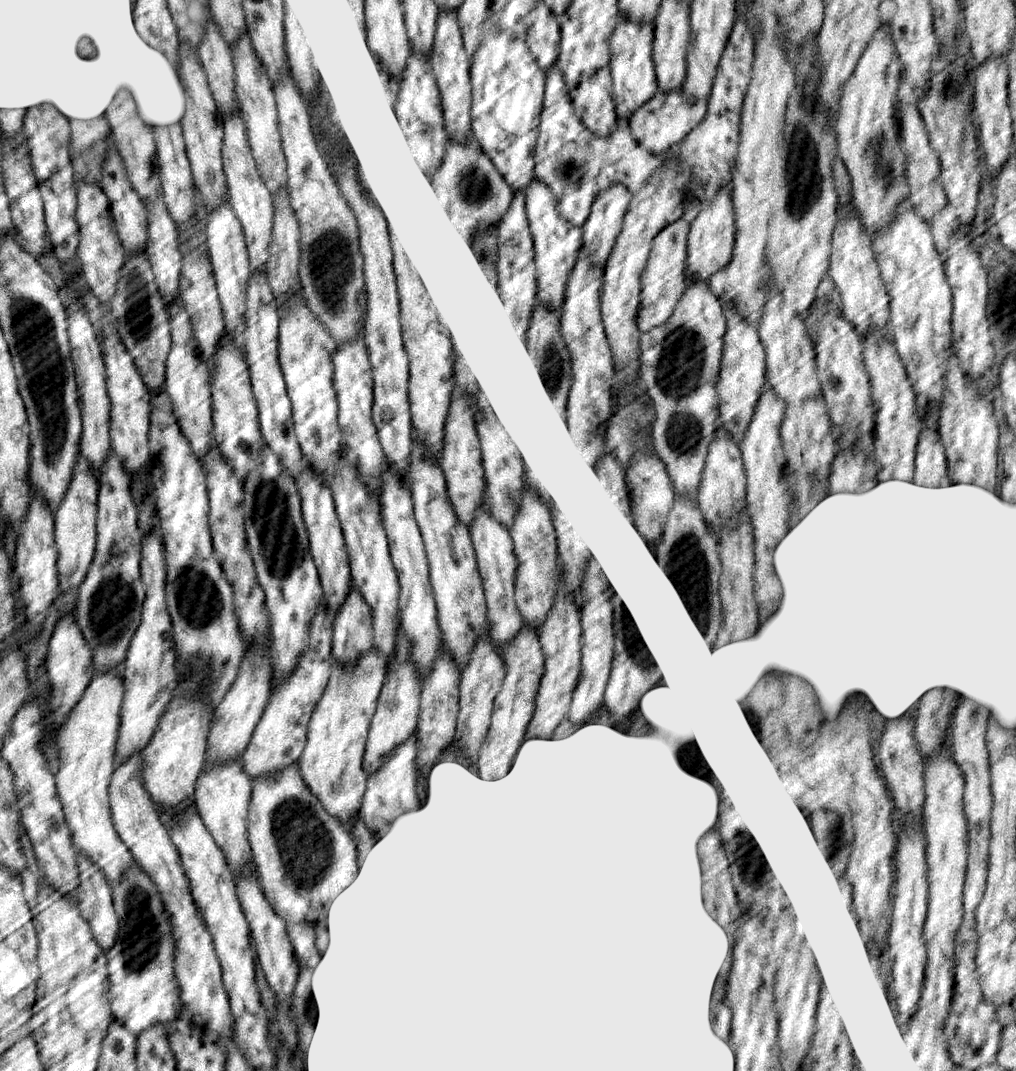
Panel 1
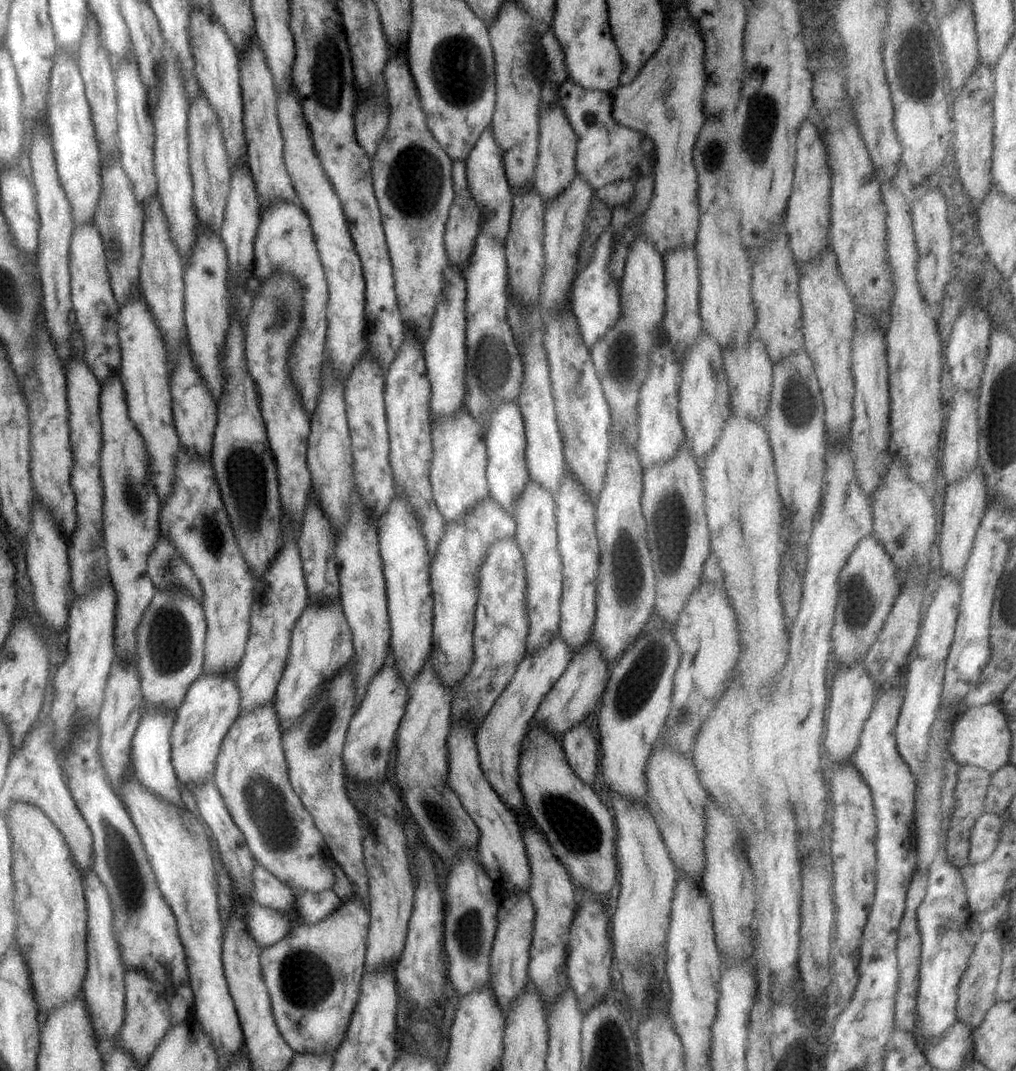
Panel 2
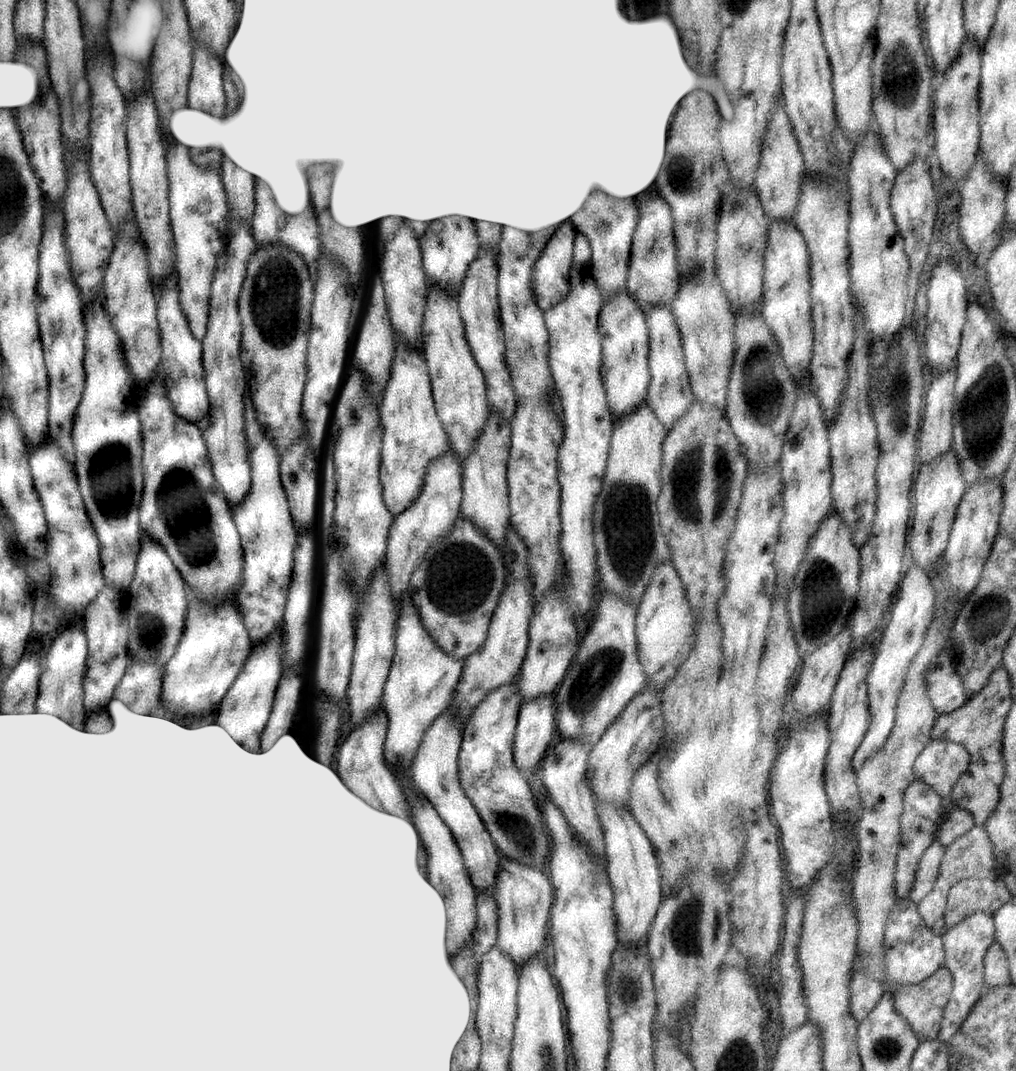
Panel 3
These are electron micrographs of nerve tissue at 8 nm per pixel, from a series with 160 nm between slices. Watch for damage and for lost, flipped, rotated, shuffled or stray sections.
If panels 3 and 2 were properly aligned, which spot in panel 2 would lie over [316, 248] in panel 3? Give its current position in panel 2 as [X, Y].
[314, 246]

